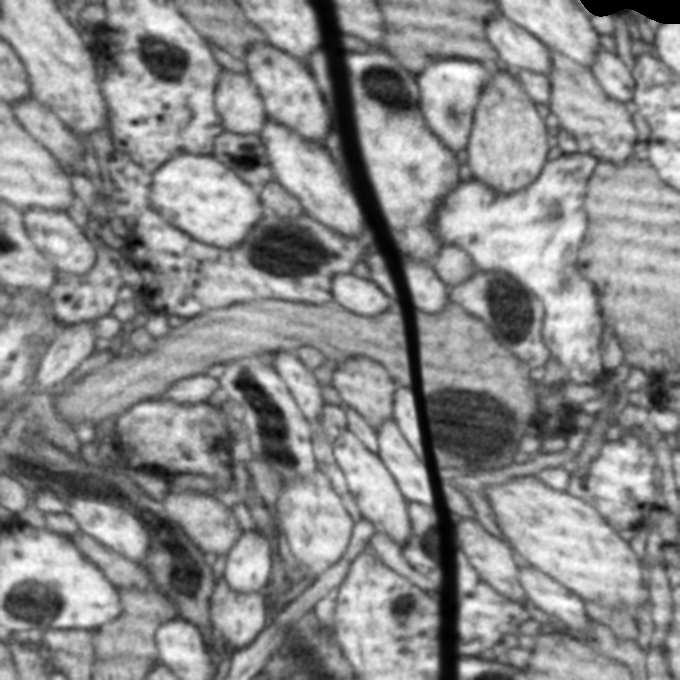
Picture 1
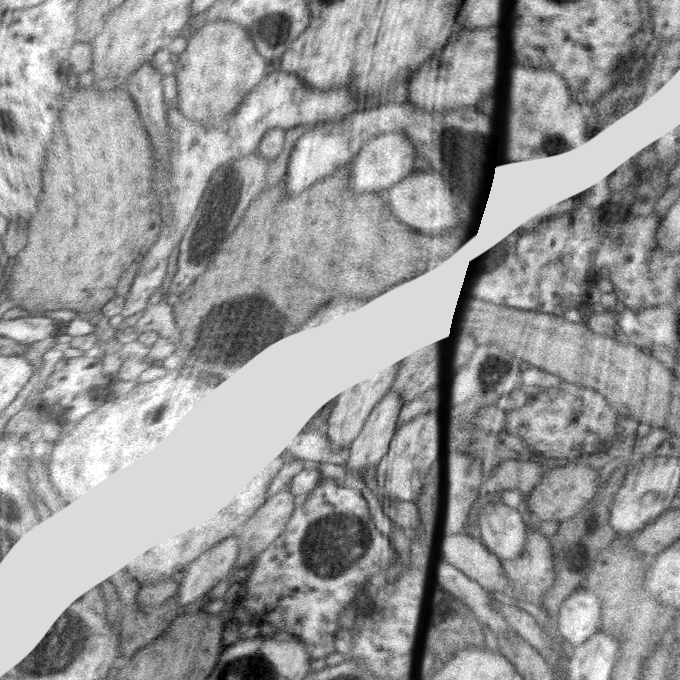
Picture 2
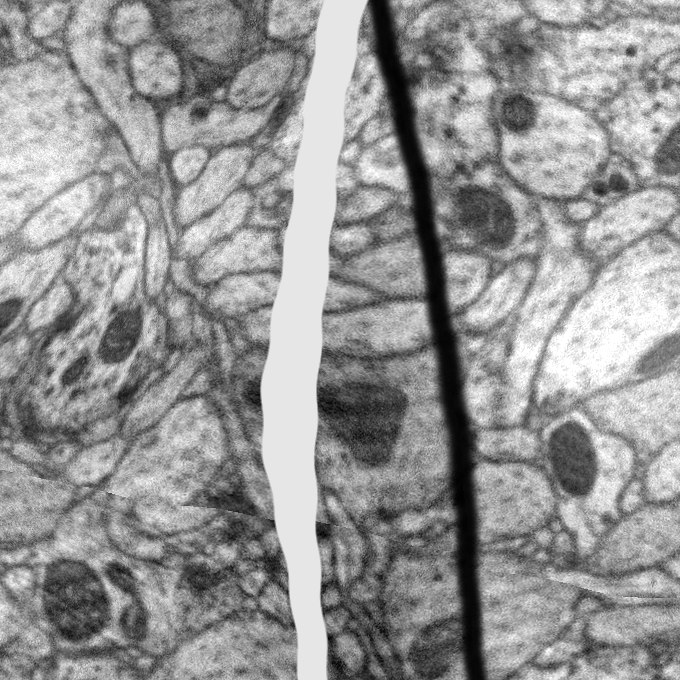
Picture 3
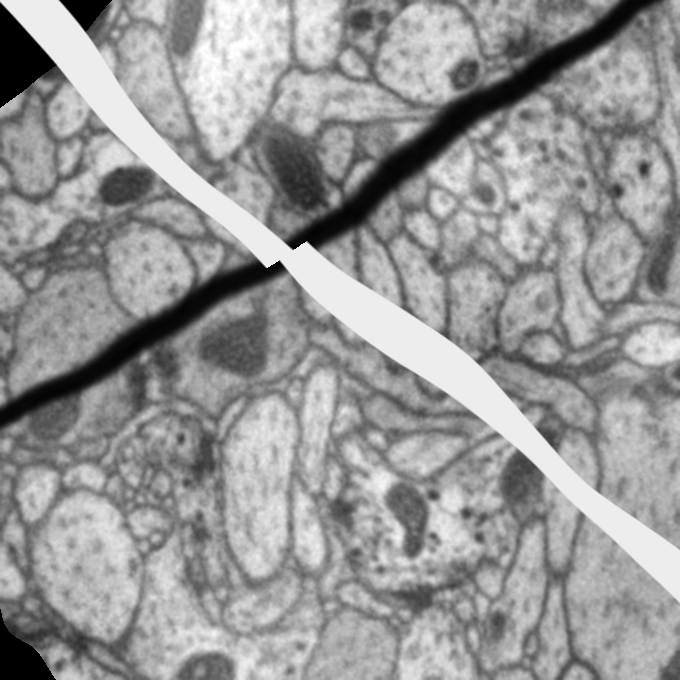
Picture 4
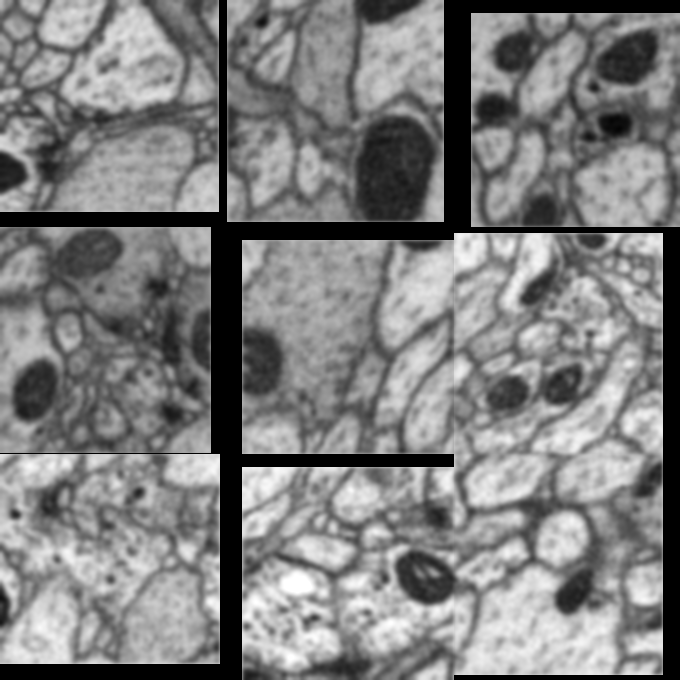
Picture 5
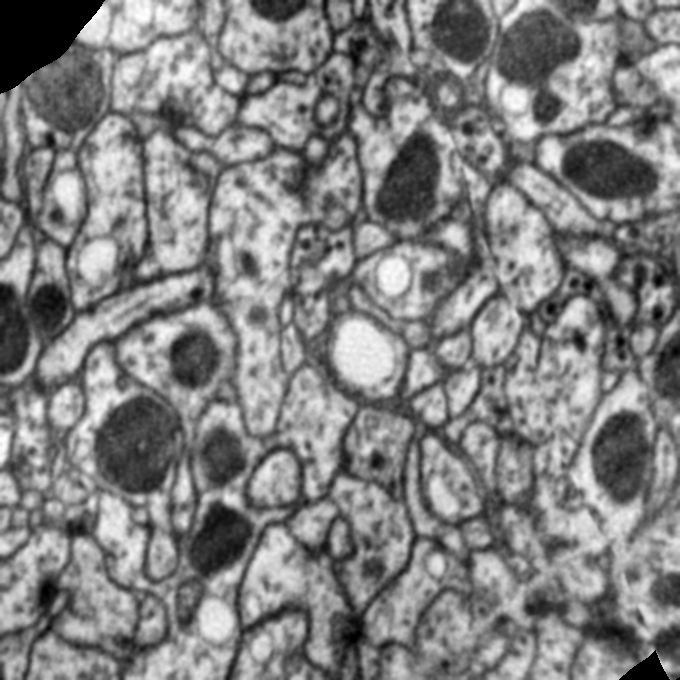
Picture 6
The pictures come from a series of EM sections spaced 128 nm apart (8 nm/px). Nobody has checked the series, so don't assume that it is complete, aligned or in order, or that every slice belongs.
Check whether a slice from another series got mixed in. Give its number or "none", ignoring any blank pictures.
6

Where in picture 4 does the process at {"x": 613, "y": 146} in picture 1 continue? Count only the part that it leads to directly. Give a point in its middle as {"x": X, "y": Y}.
{"x": 27, "y": 151}

